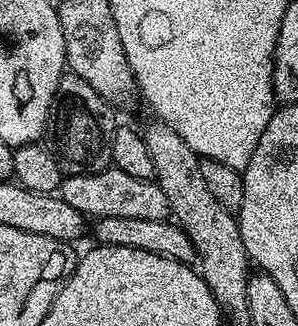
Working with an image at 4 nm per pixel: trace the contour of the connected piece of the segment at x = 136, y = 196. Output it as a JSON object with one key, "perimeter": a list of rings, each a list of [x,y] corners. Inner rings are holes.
{"perimeter":[[[113,165],[106,171],[98,171],[92,175],[66,176],[59,185],[57,195],[69,205],[73,205],[73,209],[77,209],[84,217],[95,219],[137,217],[141,221],[166,220],[171,210],[158,183],[149,179],[134,179],[129,177],[129,173],[121,173],[121,169]]]}

